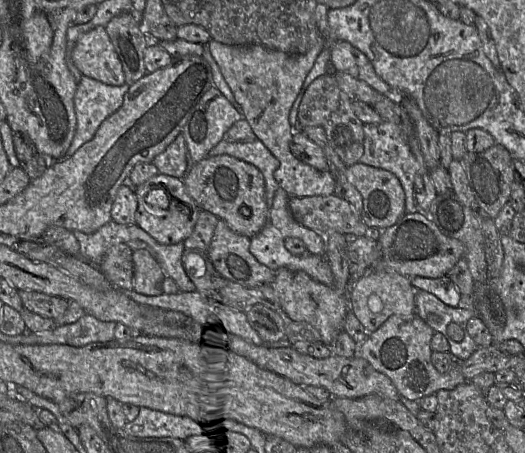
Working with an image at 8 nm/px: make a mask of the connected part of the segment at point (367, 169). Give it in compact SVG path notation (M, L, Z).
M358 162L347 167L347 178L361 194L361 217L368 228L387 229L406 214L404 190L392 172Z

